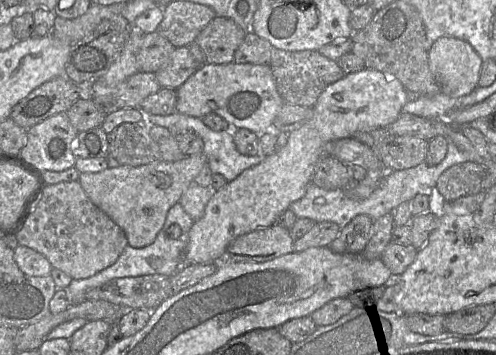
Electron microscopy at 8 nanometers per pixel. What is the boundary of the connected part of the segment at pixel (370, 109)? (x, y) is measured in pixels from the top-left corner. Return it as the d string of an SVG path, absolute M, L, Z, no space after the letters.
M363 68L357 72L345 74L340 80L329 84L312 107L314 112L310 120L288 133L278 133L275 152L215 191L205 206L203 216L194 221L188 232L185 265L221 262L221 256L228 244L236 237L257 228L273 225L281 212L305 195L315 166L320 157L325 154L330 142L352 137L356 131L364 128L387 128L397 120L406 102L407 90L403 84L394 76L374 69Z

